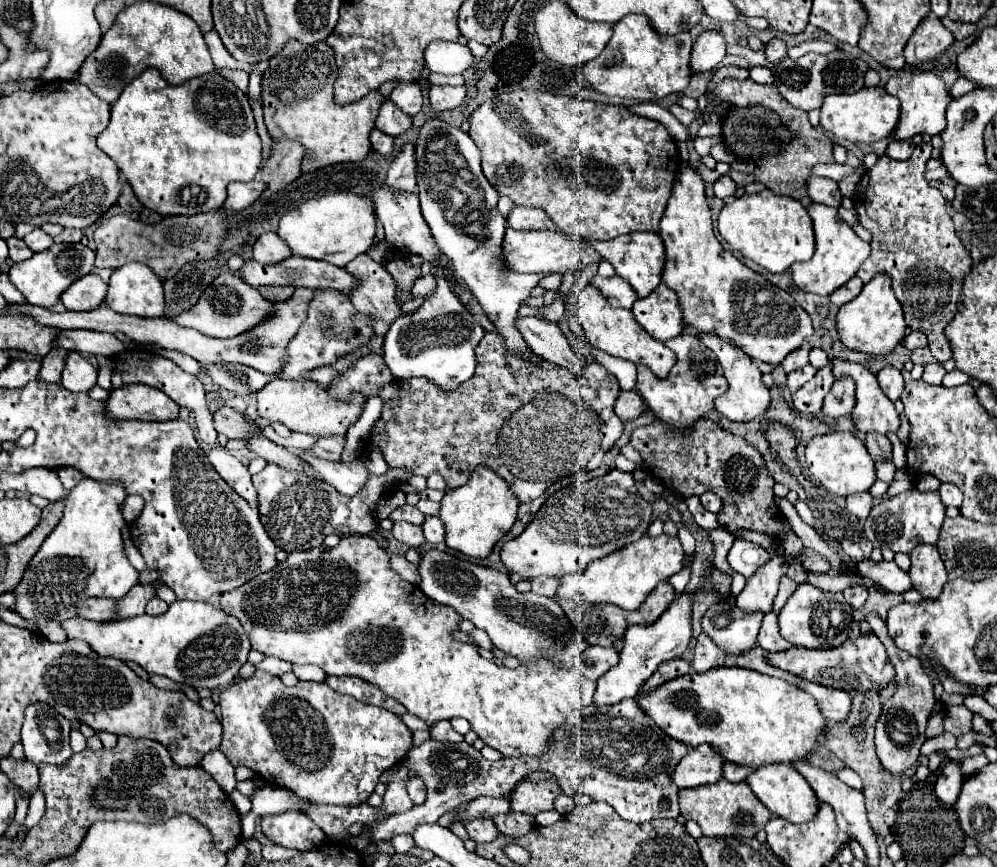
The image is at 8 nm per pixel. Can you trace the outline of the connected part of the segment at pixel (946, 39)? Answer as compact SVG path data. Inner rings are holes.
M930 13L906 43L906 65L918 67L926 61L932 61L940 53L944 53L952 43L954 35L940 23L940 19L934 13Z

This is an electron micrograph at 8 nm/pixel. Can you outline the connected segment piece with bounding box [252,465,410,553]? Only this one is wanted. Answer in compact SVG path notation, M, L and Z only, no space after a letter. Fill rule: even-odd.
M266 465L258 475L252 475L252 481L258 491L258 507L264 529L280 549L292 553L292 551L310 551L314 547L320 547L324 543L324 537L330 533L336 533L340 537L372 533L376 529L374 509L378 499L388 491L386 483L396 479L408 481L408 477L410 473L402 469L390 469L382 477L372 475L366 487L354 497L344 497L324 481L310 479L294 471L286 471L278 465Z

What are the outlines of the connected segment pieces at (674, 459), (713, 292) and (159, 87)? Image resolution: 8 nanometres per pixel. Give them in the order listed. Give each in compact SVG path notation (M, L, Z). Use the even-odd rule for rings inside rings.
M700 419L690 435L676 435L660 427L658 421L638 427L630 437L632 447L642 455L644 467L666 489L678 491L682 497L712 491L720 495L724 507L716 515L718 523L730 531L734 539L742 539L742 531L768 533L776 539L792 531L788 519L780 513L772 499L774 479L770 477L762 455L744 439L724 431L710 419Z
M682 163L674 181L672 197L660 221L660 237L666 247L662 283L676 291L684 325L694 327L698 333L714 333L740 347L754 361L770 365L782 363L790 351L812 335L812 321L792 295L746 267L720 245L712 231L712 213L706 203L704 181L700 173L686 163Z
M146 69L144 73L140 73L130 85L124 87L122 95L118 97L118 101L112 105L112 115L110 115L110 125L100 133L98 137L98 147L108 155L112 157L112 161L118 165L120 173L128 179L128 183L132 185L138 201L150 209L150 211L156 211L160 215L198 215L198 213L204 213L204 211L212 211L212 209L220 209L222 203L226 201L226 185L230 181L252 181L254 175L258 173L260 169L260 161L262 161L262 145L260 145L260 137L256 133L256 123L254 123L254 115L252 115L252 109L250 109L250 103L246 99L246 95L228 79L224 79L220 73L212 71L212 73L206 73L202 77L194 77L192 81L186 81L178 87L166 83L160 73L156 69Z

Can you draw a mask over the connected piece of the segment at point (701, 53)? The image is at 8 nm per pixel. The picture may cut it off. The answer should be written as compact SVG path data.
M704 31L694 43L690 57L690 71L694 75L714 71L716 65L724 59L724 55L726 55L724 37L718 31Z

